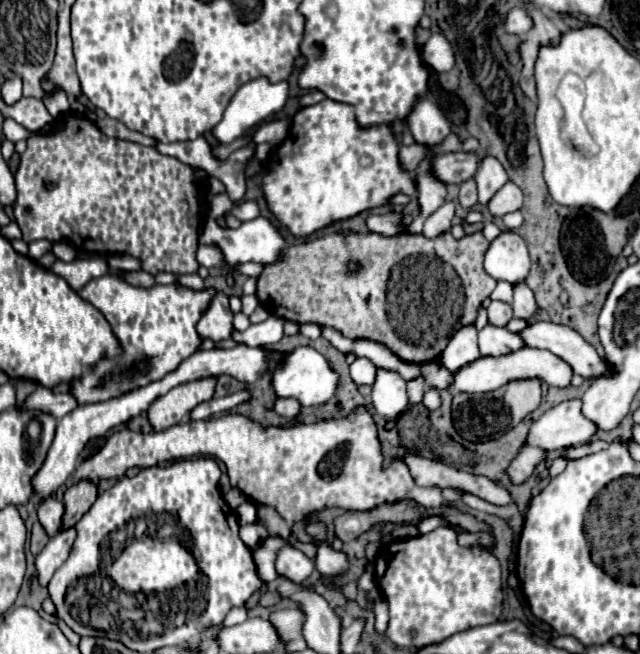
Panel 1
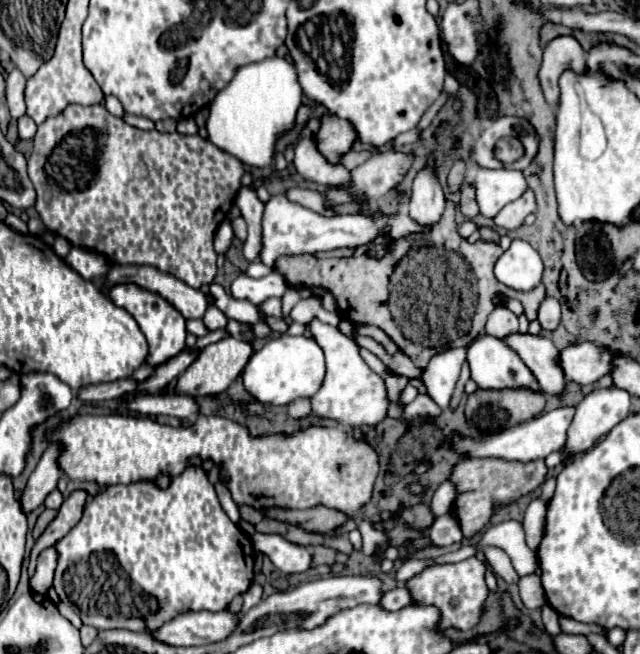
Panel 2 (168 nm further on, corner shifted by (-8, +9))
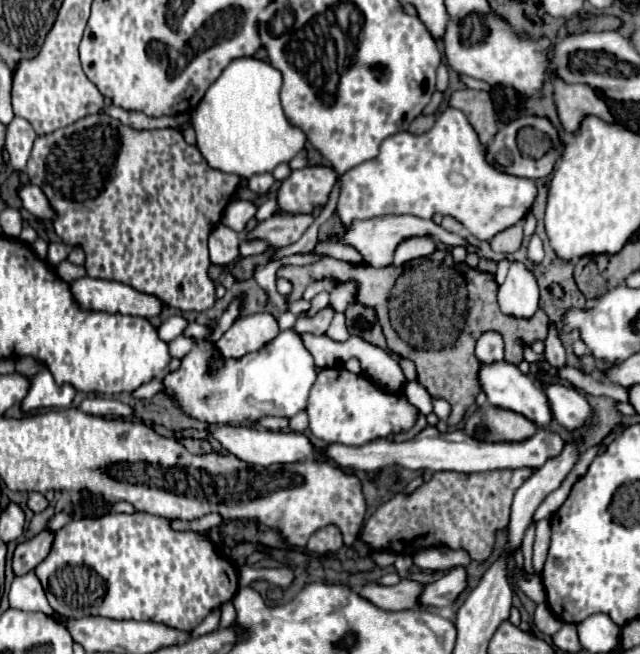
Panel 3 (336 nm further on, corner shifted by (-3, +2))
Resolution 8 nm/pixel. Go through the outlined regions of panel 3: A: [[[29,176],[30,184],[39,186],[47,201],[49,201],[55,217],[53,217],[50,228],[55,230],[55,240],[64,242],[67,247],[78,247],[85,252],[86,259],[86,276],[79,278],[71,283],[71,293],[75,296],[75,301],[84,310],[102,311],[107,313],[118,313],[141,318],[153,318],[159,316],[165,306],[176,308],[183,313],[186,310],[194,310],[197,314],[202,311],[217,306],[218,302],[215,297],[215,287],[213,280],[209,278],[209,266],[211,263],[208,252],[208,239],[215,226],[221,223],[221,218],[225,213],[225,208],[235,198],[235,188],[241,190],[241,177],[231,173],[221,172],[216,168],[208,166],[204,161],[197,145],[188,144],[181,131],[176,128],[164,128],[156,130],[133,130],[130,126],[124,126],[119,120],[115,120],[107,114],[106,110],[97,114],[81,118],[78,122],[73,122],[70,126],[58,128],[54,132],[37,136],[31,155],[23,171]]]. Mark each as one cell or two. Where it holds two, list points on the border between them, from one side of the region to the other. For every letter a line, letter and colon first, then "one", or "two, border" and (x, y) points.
A: two, border (86, 275), (122, 281), (140, 291), (153, 293), (166, 304)

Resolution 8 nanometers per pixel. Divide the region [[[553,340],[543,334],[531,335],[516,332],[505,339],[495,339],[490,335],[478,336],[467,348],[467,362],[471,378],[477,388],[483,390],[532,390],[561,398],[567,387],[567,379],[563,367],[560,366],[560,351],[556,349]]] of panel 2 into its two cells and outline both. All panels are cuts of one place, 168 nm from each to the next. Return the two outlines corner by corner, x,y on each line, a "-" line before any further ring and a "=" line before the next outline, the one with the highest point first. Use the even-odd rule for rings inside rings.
516,332
502,341
514,349
532,371
540,384
541,392
559,398
563,396
568,381
560,366
560,351
556,349
553,340
542,333
531,335
=
490,335
478,336
467,348
467,360
471,378
477,388
483,390
532,390
541,392
540,384
532,371
526,367
514,349
508,347
501,339
492,338

